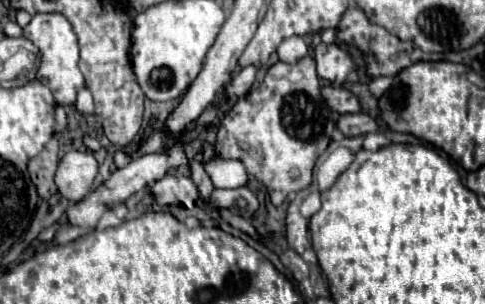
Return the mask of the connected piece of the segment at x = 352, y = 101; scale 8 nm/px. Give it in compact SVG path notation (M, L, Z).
M327 85L327 87L321 89L321 93L323 93L327 105L331 109L335 109L337 113L341 113L341 115L345 115L345 113L359 113L361 111L359 99L351 91L347 91L343 87Z

